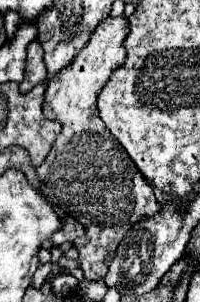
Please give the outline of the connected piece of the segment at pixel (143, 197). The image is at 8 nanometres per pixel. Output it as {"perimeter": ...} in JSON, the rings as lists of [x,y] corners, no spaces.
{"perimeter":[[[108,16],[96,26],[90,42],[82,48],[82,54],[78,54],[66,70],[54,74],[54,78],[46,78],[42,110],[46,118],[62,122],[62,132],[46,160],[36,168],[40,192],[62,212],[84,224],[86,236],[78,238],[74,248],[80,252],[78,264],[88,280],[102,280],[108,268],[104,260],[118,248],[126,230],[142,216],[152,216],[160,210],[152,186],[142,178],[142,172],[134,166],[110,130],[106,130],[96,108],[96,94],[102,90],[112,70],[126,60],[126,50],[122,46],[126,34],[128,18]]]}

